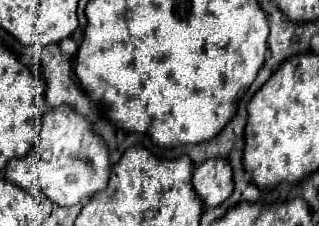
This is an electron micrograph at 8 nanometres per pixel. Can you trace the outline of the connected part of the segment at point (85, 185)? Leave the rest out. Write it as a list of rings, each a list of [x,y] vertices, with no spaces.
[[[58,106],[44,116],[40,156],[44,162],[40,164],[40,188],[58,206],[82,204],[108,186],[112,164],[106,142],[92,130],[86,116],[76,114],[74,106]]]

